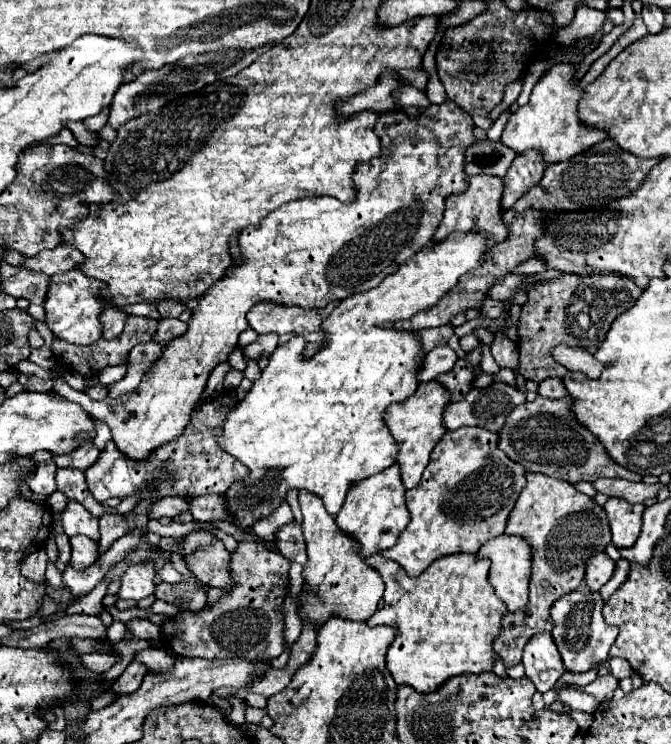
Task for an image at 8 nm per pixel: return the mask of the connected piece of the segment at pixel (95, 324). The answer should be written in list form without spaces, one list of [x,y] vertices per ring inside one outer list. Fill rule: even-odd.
[[[72,268],[64,274],[54,274],[50,278],[48,294],[44,300],[44,312],[46,312],[44,322],[52,332],[52,336],[76,346],[94,344],[102,334],[102,324],[98,320],[98,314],[102,312],[104,304],[104,300],[98,296],[102,288],[104,284],[98,284],[98,280],[90,280],[78,268]]]

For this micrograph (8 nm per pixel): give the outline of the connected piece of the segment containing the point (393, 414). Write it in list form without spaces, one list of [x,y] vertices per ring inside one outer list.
[[[432,380],[428,384],[420,384],[414,396],[408,396],[404,404],[390,404],[390,408],[386,410],[386,426],[398,444],[396,464],[400,466],[400,476],[402,476],[402,484],[406,490],[418,486],[422,472],[428,466],[432,448],[446,434],[442,426],[442,412],[448,404],[450,404],[448,390]]]

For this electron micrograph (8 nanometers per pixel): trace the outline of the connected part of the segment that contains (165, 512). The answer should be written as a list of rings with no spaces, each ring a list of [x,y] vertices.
[[[166,496],[162,500],[156,500],[150,510],[148,510],[148,518],[150,520],[158,520],[162,516],[176,516],[180,512],[186,512],[188,510],[188,500],[186,498],[180,498],[180,496]]]

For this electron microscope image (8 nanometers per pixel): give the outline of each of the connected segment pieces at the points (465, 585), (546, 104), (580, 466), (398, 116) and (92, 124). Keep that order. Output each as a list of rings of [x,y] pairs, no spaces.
[[[454,554],[438,558],[424,570],[416,580],[404,574],[404,568],[384,556],[368,556],[366,562],[370,568],[380,572],[386,590],[384,590],[384,608],[368,620],[372,626],[384,624],[396,628],[396,638],[386,654],[386,668],[390,670],[398,686],[412,686],[416,692],[436,692],[448,678],[458,674],[478,674],[490,672],[494,668],[494,650],[492,644],[500,636],[500,622],[506,614],[506,606],[494,594],[488,582],[488,560],[478,560],[474,554]]]
[[[556,64],[544,74],[538,84],[532,90],[530,102],[522,108],[518,108],[510,120],[506,122],[506,128],[502,132],[500,142],[508,148],[512,148],[516,154],[522,154],[526,150],[538,150],[546,164],[556,164],[562,160],[568,160],[576,156],[578,152],[584,152],[586,148],[592,148],[594,144],[608,138],[602,130],[590,130],[584,124],[580,124],[576,116],[578,100],[584,92],[578,90],[578,82],[574,82],[574,66],[572,64]]]
[[[536,396],[534,402],[526,402],[506,416],[506,424],[498,432],[498,448],[506,456],[524,466],[526,472],[536,472],[552,476],[566,482],[594,482],[596,478],[624,478],[630,482],[640,482],[642,476],[612,462],[604,446],[582,428],[570,414],[570,400],[550,400]]]
[[[452,100],[430,104],[418,116],[408,116],[406,112],[388,112],[380,116],[380,120],[374,124],[374,132],[378,132],[382,156],[370,160],[366,168],[364,164],[358,164],[354,170],[354,188],[358,188],[358,196],[350,204],[340,204],[330,196],[288,202],[270,212],[270,216],[262,218],[258,226],[244,228],[236,240],[242,258],[240,264],[230,266],[224,278],[214,282],[206,294],[196,300],[186,332],[172,338],[162,348],[160,358],[152,362],[142,382],[132,392],[96,402],[90,400],[86,392],[70,388],[60,376],[54,380],[54,392],[66,400],[78,402],[88,414],[106,422],[112,430],[116,448],[126,458],[146,460],[154,448],[176,440],[184,432],[184,426],[190,422],[192,408],[198,402],[210,372],[216,364],[228,360],[228,354],[238,344],[240,332],[248,328],[246,312],[254,304],[272,302],[298,308],[324,308],[334,300],[344,300],[356,292],[376,288],[388,274],[396,272],[402,262],[430,244],[430,236],[434,236],[434,230],[442,220],[446,196],[462,194],[466,190],[468,176],[464,172],[464,150],[476,140],[472,128],[472,116],[462,112],[462,108],[458,108]]]
[[[109,106],[105,107],[99,114],[84,120],[84,124],[92,131],[101,130],[107,123]]]

